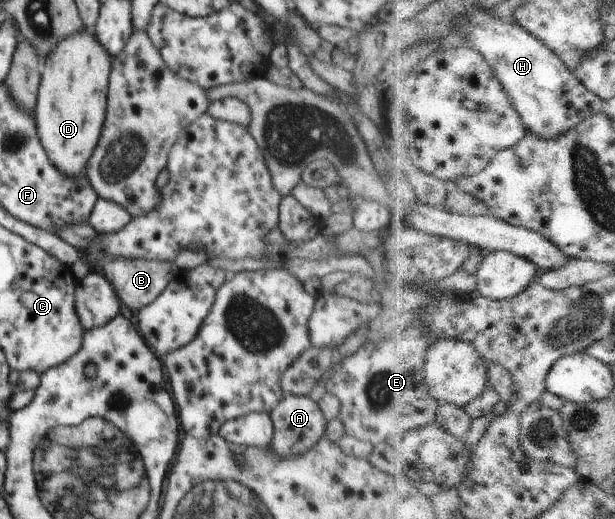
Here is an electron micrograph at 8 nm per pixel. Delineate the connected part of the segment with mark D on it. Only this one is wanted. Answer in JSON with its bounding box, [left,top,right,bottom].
[35,25,112,177]

